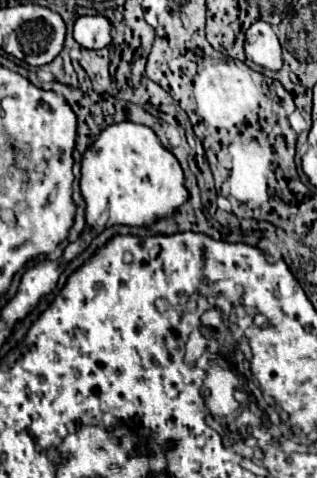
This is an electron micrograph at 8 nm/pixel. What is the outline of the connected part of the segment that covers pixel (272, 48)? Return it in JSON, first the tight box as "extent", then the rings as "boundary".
{"extent":[244,20,282,72],"boundary":[[[262,20],[254,22],[246,32],[244,50],[246,50],[246,56],[262,68],[268,68],[272,72],[282,68],[282,48],[280,48],[278,36],[272,30],[272,26]]]}

